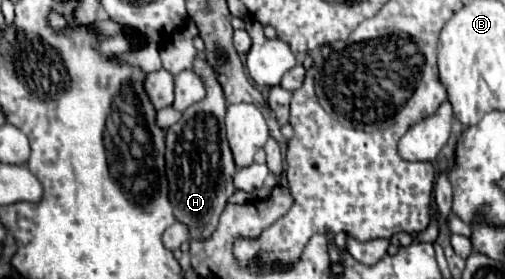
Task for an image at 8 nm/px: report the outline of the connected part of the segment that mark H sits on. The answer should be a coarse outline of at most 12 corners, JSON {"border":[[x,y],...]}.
{"border":[[203,58],[207,96],[167,130],[165,176],[191,240],[217,230],[235,192],[227,100]]}

